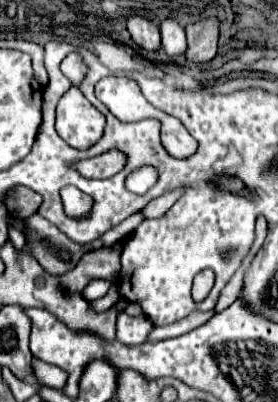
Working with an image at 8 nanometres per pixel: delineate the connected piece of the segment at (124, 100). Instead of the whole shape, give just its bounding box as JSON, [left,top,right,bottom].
[96,76,156,122]

